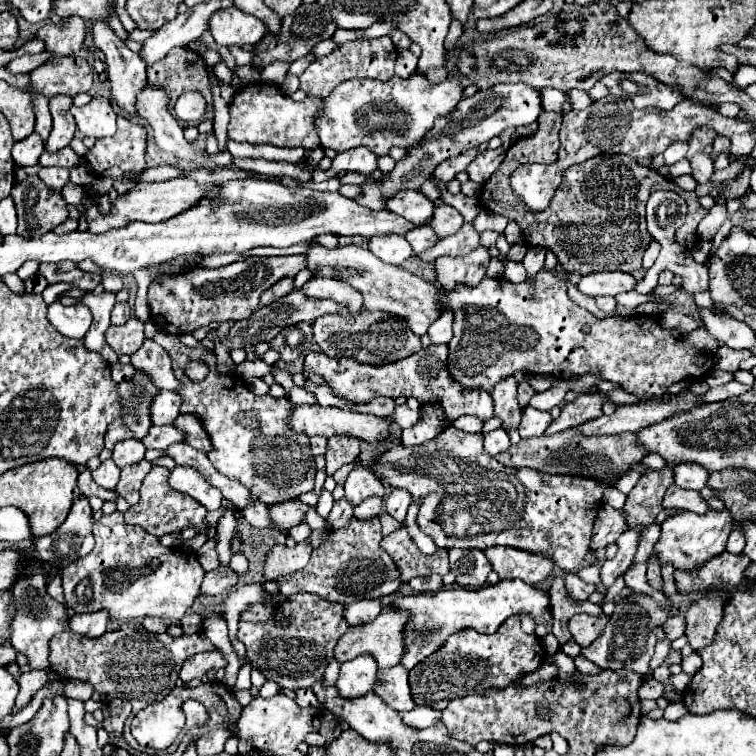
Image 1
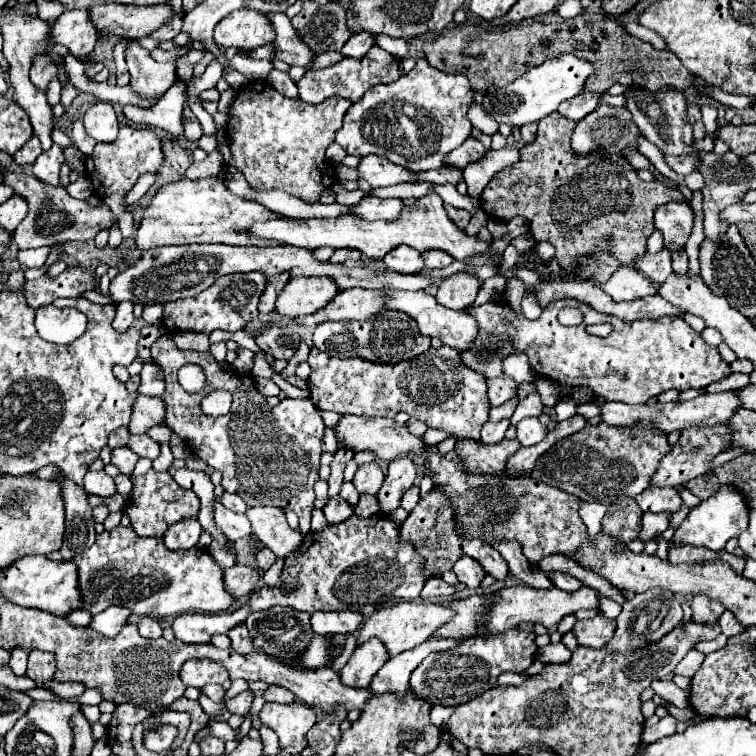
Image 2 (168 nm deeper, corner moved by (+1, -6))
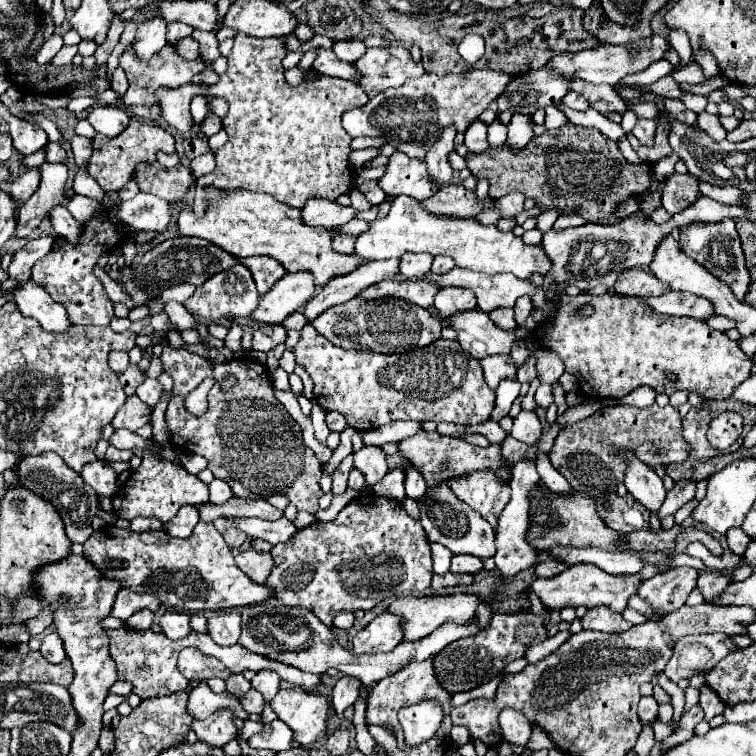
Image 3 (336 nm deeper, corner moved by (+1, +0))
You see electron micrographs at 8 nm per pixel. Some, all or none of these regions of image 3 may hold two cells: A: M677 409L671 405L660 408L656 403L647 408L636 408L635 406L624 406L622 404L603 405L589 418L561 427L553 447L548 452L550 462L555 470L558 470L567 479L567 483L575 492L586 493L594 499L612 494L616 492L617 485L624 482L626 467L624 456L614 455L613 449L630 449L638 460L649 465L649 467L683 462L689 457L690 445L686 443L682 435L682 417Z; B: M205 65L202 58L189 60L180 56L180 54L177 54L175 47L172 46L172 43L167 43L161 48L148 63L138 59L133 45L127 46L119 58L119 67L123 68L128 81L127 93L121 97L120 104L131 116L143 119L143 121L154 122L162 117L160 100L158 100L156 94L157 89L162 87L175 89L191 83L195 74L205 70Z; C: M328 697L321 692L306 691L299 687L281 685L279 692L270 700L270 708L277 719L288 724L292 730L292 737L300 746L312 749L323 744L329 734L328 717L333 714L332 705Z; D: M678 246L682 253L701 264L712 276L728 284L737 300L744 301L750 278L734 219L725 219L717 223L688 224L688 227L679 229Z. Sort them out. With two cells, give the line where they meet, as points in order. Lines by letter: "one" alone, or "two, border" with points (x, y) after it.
A: one
B: one
C: one
D: one

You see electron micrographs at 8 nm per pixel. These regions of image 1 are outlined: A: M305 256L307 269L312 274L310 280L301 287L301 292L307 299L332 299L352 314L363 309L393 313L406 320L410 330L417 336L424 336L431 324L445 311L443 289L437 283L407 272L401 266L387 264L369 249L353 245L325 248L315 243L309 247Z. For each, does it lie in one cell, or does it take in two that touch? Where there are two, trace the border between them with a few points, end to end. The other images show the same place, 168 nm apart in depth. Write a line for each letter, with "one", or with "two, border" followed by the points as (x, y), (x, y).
A: two, border (312, 276), (320, 274), (342, 279), (358, 292), (364, 308)

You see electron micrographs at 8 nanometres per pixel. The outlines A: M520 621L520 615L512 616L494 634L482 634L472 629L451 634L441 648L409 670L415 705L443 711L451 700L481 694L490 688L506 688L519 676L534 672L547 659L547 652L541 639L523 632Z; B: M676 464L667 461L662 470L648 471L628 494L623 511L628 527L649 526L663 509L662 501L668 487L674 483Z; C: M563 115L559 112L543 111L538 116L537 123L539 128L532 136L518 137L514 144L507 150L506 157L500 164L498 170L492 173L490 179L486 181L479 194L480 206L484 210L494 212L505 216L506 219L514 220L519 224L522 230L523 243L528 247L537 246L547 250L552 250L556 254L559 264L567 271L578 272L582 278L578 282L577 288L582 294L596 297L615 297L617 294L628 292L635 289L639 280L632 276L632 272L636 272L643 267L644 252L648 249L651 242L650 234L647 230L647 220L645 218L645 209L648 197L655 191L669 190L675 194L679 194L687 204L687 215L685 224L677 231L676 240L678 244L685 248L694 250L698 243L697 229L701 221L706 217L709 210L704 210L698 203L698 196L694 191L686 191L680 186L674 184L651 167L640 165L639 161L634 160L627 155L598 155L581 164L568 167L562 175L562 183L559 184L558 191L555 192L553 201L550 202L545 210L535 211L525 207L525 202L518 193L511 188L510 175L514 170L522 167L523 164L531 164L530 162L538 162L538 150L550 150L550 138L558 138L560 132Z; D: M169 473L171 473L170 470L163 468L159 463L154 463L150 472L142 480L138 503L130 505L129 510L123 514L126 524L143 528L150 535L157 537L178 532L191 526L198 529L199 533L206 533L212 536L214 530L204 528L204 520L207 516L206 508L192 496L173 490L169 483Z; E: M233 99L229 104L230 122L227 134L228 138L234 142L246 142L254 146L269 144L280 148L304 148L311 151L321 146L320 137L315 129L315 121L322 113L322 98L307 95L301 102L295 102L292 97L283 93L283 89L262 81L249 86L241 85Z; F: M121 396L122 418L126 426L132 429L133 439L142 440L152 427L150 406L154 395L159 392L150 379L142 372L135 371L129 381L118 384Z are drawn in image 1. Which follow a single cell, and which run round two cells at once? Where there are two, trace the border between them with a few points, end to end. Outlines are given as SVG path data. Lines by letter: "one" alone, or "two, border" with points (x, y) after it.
A: one
B: one
C: two, border (631, 274), (616, 269), (591, 271), (582, 276)
D: one
E: one
F: one

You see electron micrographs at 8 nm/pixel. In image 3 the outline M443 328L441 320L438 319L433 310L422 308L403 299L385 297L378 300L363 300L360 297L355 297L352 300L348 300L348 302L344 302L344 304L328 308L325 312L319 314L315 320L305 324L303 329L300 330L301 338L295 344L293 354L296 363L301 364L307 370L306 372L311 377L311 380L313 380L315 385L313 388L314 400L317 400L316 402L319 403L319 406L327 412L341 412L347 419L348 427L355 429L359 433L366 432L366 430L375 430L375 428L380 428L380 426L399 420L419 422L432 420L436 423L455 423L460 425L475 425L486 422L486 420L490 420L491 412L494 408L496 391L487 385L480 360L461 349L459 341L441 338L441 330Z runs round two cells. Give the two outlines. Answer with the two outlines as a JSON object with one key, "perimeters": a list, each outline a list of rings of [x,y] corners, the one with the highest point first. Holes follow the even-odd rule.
{"perimeters":[[[[355,297],[333,306],[310,322],[334,346],[345,350],[372,350],[385,355],[403,354],[429,346],[441,339],[443,324],[435,312],[395,297],[363,300]]],[[[311,323],[303,326],[300,336],[299,342],[293,348],[293,354],[296,363],[301,364],[313,380],[314,400],[327,412],[341,412],[347,419],[348,427],[359,433],[399,420],[432,420],[436,423],[460,425],[475,425],[490,420],[496,391],[487,385],[480,360],[461,349],[459,341],[441,338],[425,348],[403,354],[385,355],[372,350],[345,350],[334,346],[325,336],[319,334]]]]}

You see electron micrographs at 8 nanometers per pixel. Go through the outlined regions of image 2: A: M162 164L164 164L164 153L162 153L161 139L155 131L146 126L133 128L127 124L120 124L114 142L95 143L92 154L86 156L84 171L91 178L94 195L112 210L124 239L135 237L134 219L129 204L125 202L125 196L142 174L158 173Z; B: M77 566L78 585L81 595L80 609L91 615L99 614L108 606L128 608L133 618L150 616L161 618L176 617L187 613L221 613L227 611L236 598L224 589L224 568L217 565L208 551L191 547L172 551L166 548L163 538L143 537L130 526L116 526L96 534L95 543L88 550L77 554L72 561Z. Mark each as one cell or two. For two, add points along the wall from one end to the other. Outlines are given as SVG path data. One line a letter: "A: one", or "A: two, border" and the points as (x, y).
A: one
B: one

